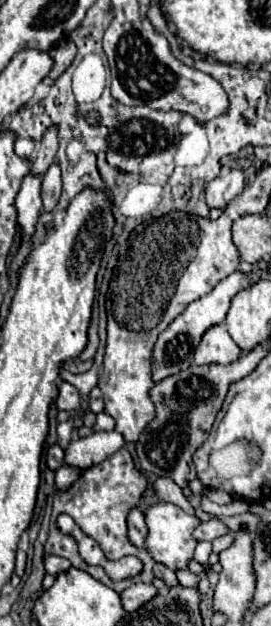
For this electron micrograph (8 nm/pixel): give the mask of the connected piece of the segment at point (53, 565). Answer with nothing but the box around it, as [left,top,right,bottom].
[44,557,70,575]

